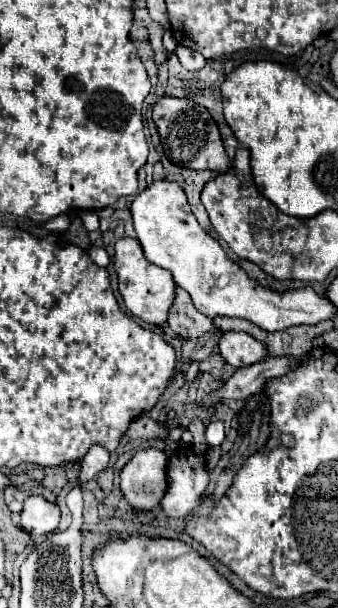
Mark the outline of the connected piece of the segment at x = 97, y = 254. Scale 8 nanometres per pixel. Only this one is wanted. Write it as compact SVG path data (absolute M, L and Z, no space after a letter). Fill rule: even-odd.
M92 245L88 250L88 254L90 253L90 257L92 260L100 267L107 267L110 263L110 256L106 252L106 250L102 247Z

